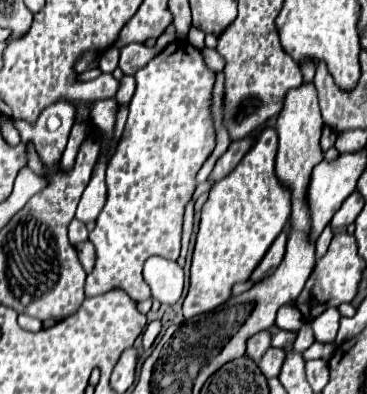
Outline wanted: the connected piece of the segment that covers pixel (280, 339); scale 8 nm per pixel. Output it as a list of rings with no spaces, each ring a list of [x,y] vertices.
[[[276,330],[274,338],[272,338],[272,346],[282,348],[284,344],[290,344],[296,340],[296,332],[288,332],[288,330]]]

